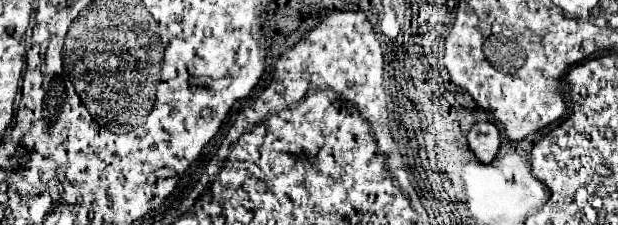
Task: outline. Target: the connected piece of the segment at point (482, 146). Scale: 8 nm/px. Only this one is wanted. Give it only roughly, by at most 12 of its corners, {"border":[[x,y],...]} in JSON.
{"border":[[493,122],[473,124],[469,146],[481,162],[499,154],[501,134]]}

